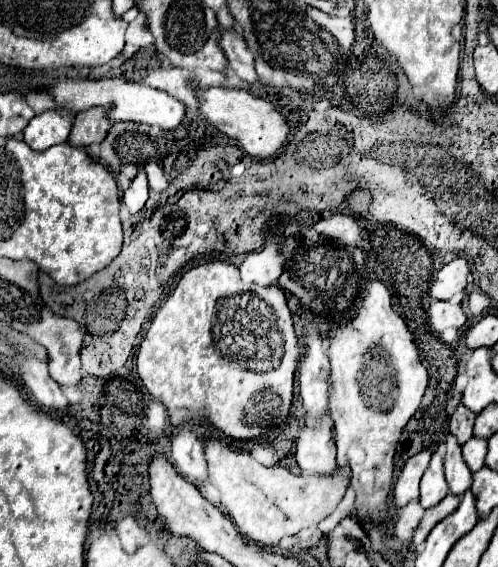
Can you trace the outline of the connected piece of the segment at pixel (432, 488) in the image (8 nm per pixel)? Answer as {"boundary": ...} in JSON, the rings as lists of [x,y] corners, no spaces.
{"boundary":[[[436,450],[428,470],[422,476],[420,482],[420,506],[422,508],[432,508],[438,504],[446,494],[448,494],[448,484],[444,480],[444,470],[442,470],[442,450]]]}

